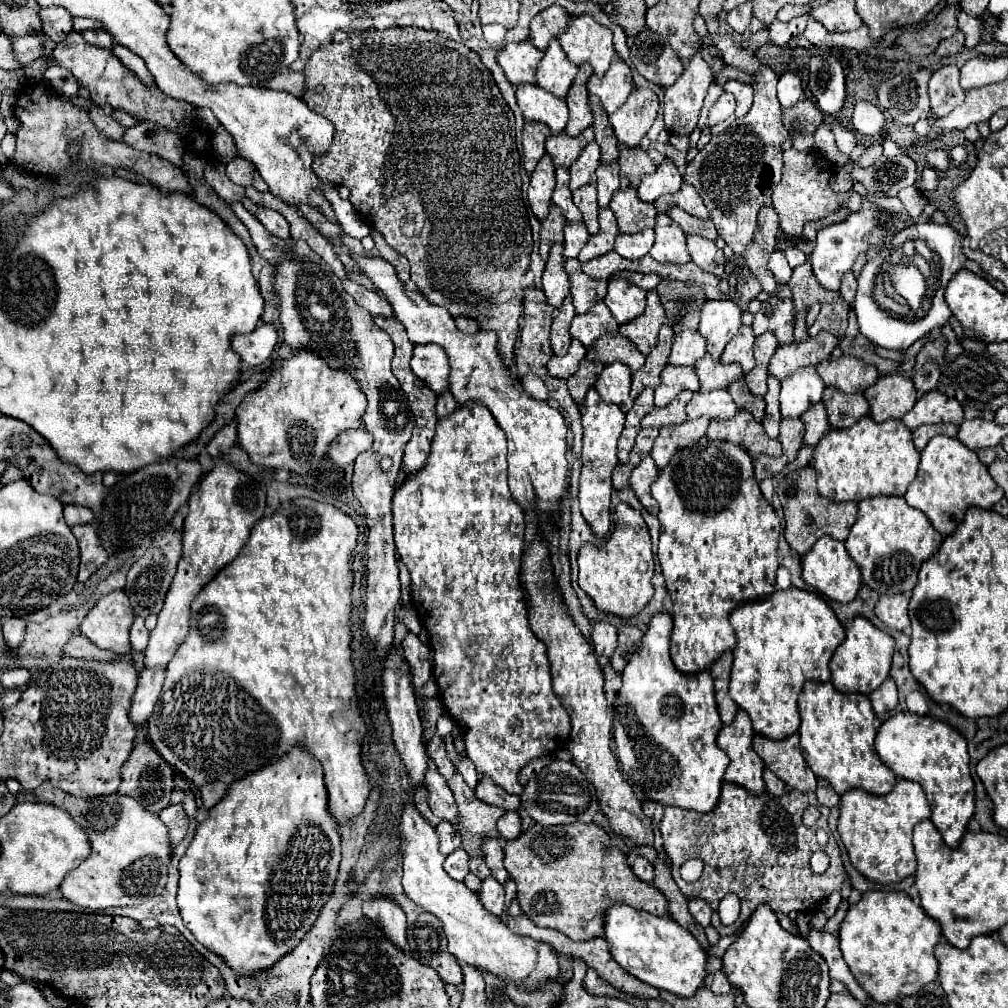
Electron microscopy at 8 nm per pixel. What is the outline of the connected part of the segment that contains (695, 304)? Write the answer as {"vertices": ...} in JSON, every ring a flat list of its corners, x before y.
{"vertices":[[662,279,656,287,660,301,664,305,666,315,672,321,674,333,680,331,698,331,700,311,704,307,706,293,694,281,676,281,676,279]]}

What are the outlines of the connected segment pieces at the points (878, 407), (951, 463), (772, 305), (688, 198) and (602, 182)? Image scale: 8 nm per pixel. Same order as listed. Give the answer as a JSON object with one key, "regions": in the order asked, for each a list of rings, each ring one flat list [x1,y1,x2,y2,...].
{"regions":[[[880,375,878,381,864,391,870,403,870,415,882,423,886,419,902,419,916,403,912,379,904,375]],[[946,435,932,437,932,441,924,447,918,475,904,495,904,499,914,509,922,511,930,519,934,529,944,537,950,535,962,523,968,507,990,509,1002,497,1002,489,988,475,988,469,978,459,978,455,972,449,968,449,960,439]],[[788,283,780,285,778,293,762,303,760,311,754,315,752,327,756,335,772,331,780,345,794,341,794,303]],[[684,183,680,187,680,191,676,191,676,193,662,195,658,199,658,203,654,203,654,205,656,205,658,213,662,213,666,207,680,207,686,213,690,213,694,217,700,217,700,219,708,219,708,215,710,215,708,209,706,209,706,205,704,205,704,201,702,201,702,197,688,183]],[[612,161,610,165,600,163,596,169,596,185,598,185,598,205,600,207,608,207,610,197,618,191,620,181,618,181,618,173,620,173,620,165,618,161]]]}

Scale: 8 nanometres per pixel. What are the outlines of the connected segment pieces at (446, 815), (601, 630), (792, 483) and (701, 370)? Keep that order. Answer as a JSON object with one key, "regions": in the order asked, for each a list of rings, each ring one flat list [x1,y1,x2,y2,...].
{"regions":[[[430,759,430,765,428,765,428,771,426,771,426,787,428,787,428,793,430,793,430,799,428,799,428,805,432,809,432,813,452,825,458,825,460,823,460,813,458,813,458,807,456,807,456,801,444,781,444,777,438,773,434,761]],[[608,621,592,623,592,645,594,645,596,655,610,657,616,645,616,627,610,625]],[[802,467,798,471,788,473,782,479,782,483,778,485,776,493,780,497,780,503,784,509,784,519,786,519,784,537,786,537,788,545,800,555,808,553,810,547,824,535,830,535,830,537,836,537,838,541,844,541,850,533,850,527,856,521,858,505,854,501,834,503,816,491,816,471,812,467]],[[708,353,702,359,698,359,694,363,694,367,696,367,698,379,700,379,700,391,702,393,712,391,712,389,720,389,720,387,728,387,730,381,744,377,742,367,738,363,724,365,720,361,714,361]]]}

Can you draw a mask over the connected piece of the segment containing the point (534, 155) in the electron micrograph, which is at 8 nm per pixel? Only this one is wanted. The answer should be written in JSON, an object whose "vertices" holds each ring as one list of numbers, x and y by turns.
{"vertices":[[526,121,524,133,522,133,522,145,524,145,524,167,528,173,534,171,544,151,544,141,550,135,550,127,536,121]]}

